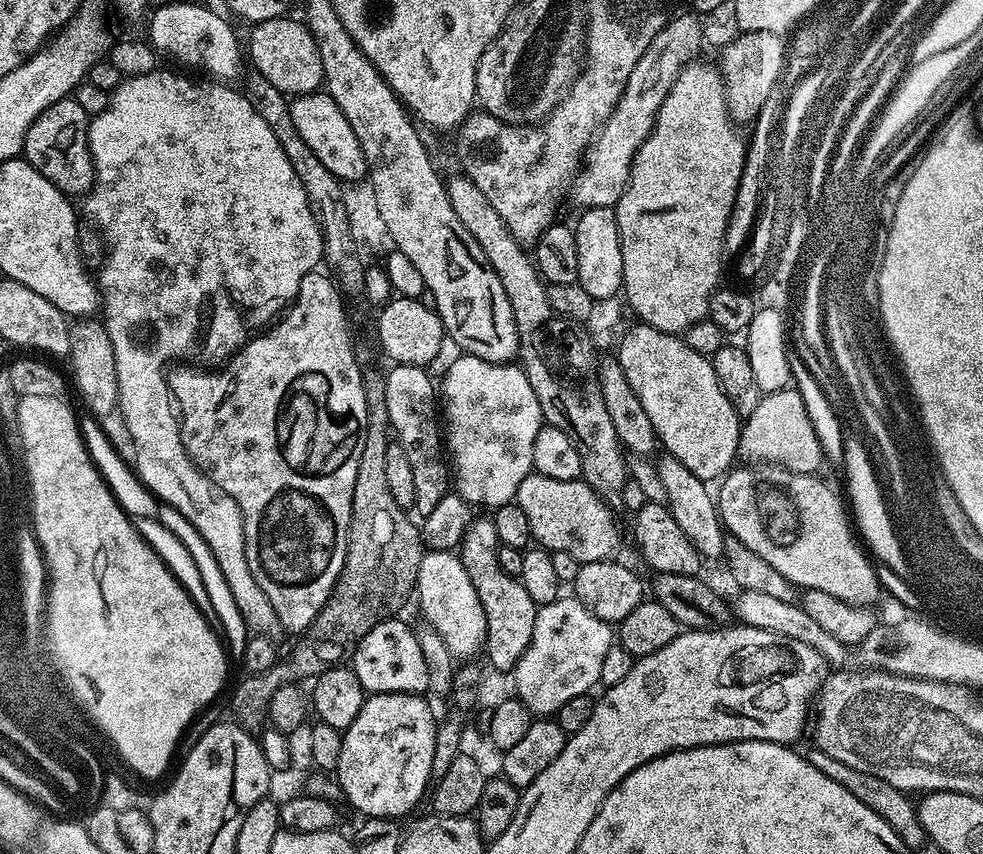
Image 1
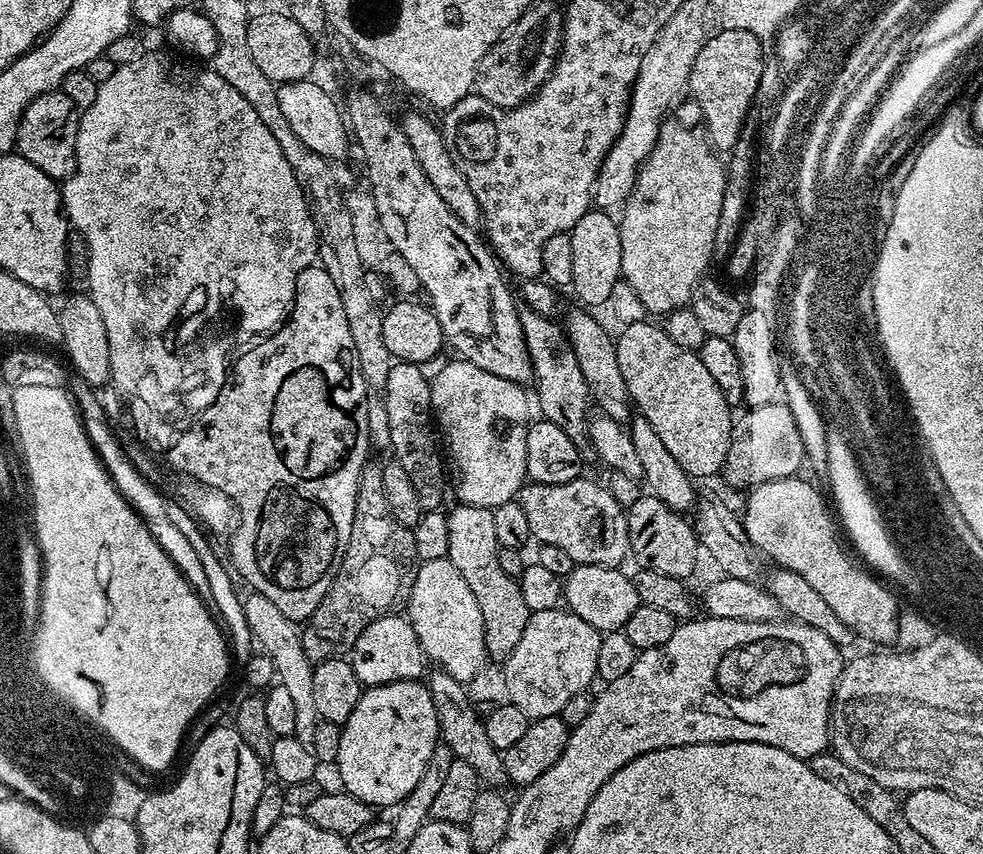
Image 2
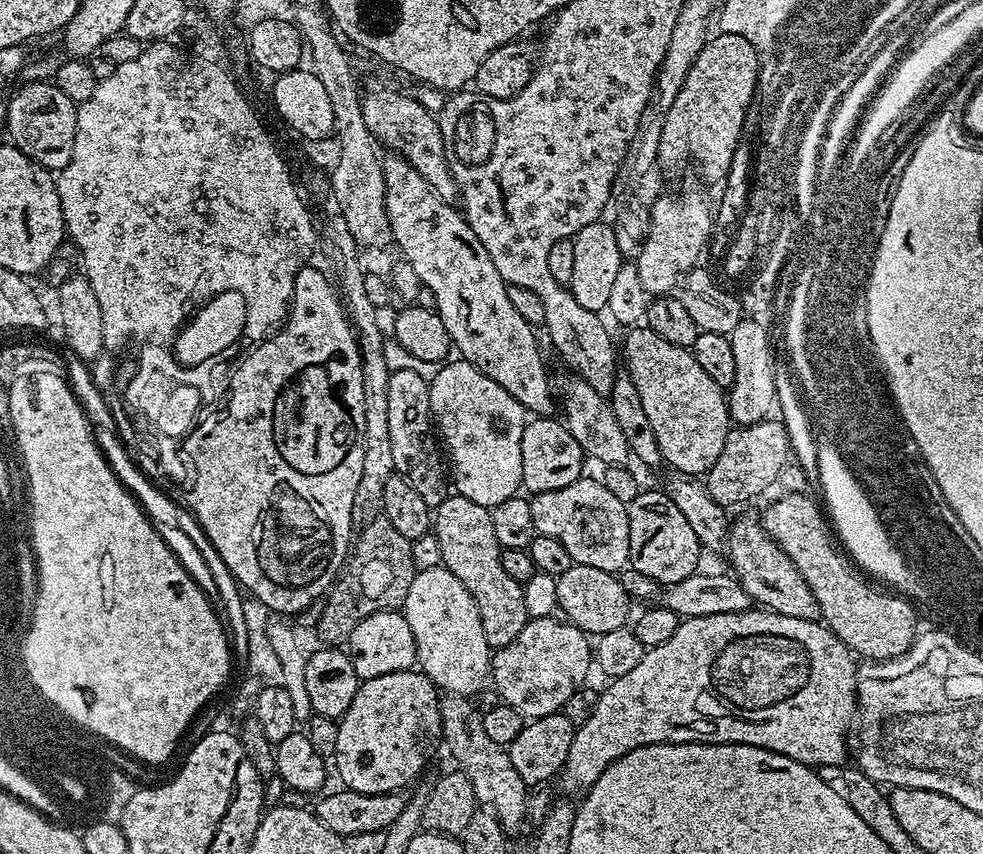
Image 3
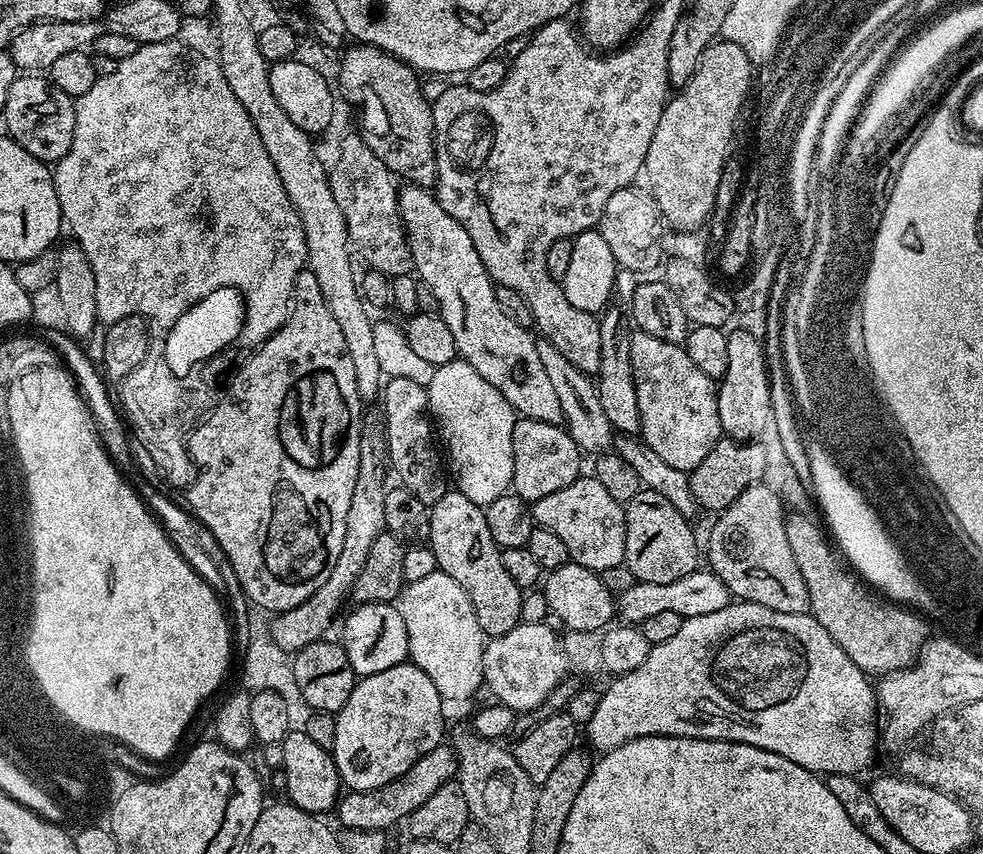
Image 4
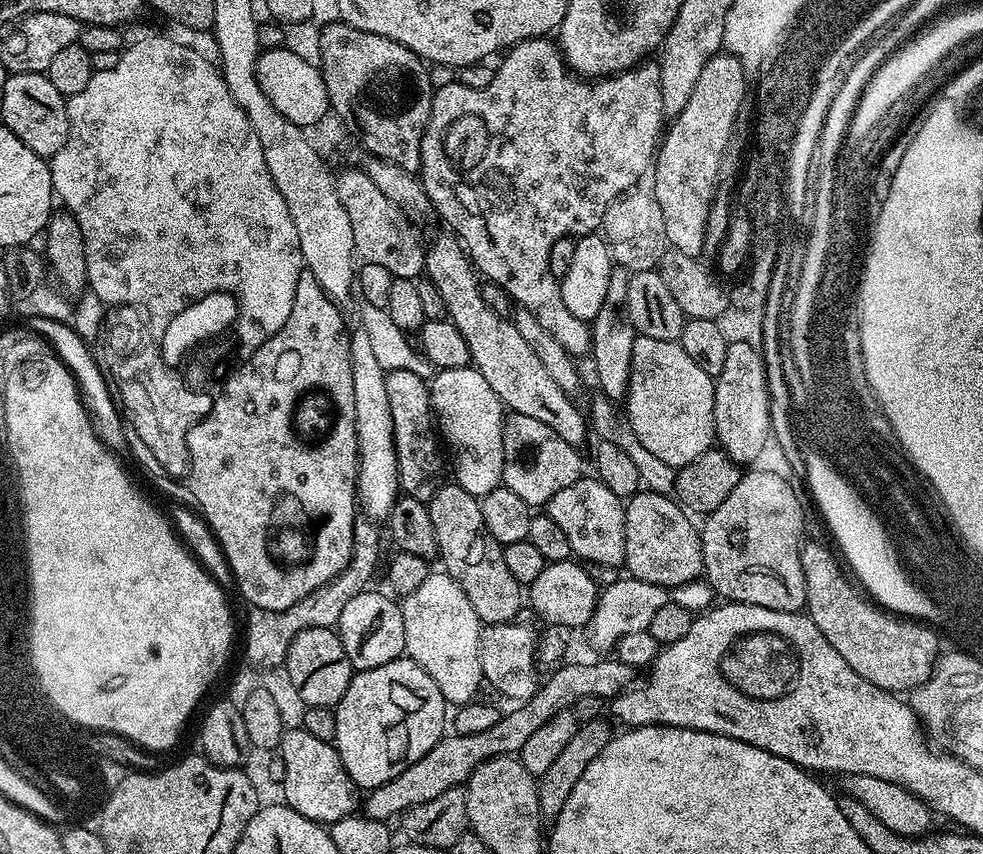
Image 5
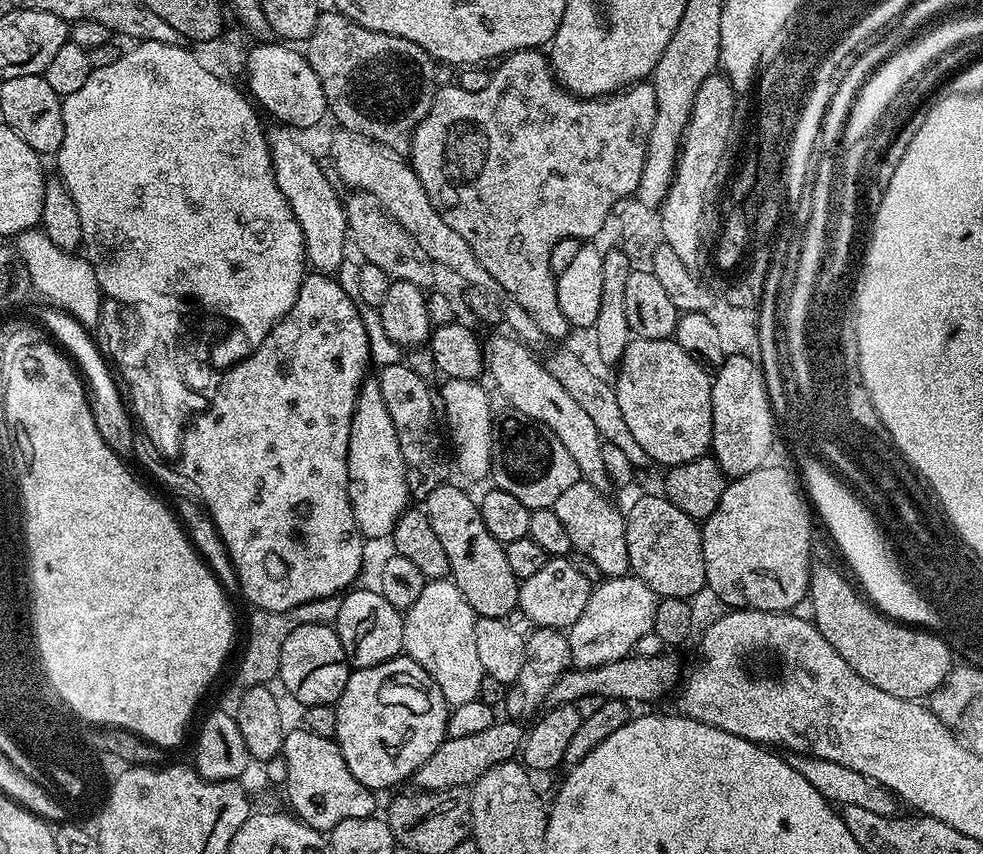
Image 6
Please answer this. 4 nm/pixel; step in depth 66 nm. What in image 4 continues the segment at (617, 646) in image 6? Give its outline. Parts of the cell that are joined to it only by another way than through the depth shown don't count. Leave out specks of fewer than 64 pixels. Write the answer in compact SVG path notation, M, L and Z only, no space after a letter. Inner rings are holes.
M699 568L690 574L686 574L677 581L668 583L635 583L628 590L619 593L617 609L619 615L627 623L642 624L651 615L657 615L660 611L671 610L684 619L697 617L703 614L714 614L722 610L732 602L732 595L728 587L717 575L706 568Z

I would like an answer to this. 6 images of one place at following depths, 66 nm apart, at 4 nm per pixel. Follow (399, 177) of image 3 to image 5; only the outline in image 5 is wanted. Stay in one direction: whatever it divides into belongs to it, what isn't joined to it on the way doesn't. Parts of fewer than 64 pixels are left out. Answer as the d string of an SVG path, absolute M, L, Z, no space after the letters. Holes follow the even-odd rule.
M455 235L440 236L432 245L428 244L424 253L424 272L432 279L440 300L444 303L447 319L462 334L468 347L471 363L480 371L482 378L490 382L494 394L503 402L505 409L526 414L526 418L538 418L538 422L550 426L558 438L580 446L590 436L590 424L585 413L576 406L576 400L568 396L550 378L549 372L542 366L542 361L530 350L522 339L522 334L503 316L499 316L483 300L481 281L478 273Z

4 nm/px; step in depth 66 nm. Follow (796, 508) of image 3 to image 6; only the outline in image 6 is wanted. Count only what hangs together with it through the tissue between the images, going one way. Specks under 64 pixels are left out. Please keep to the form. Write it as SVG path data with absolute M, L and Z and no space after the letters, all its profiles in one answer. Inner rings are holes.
M817 563L808 577L807 599L812 600L811 619L816 629L850 662L852 669L870 686L878 686L878 690L886 690L886 694L894 694L894 698L920 700L931 697L937 688L943 686L949 672L954 667L953 649L948 645L929 639L916 626L909 626L898 620L888 619L857 589L853 581L835 572L828 564Z

